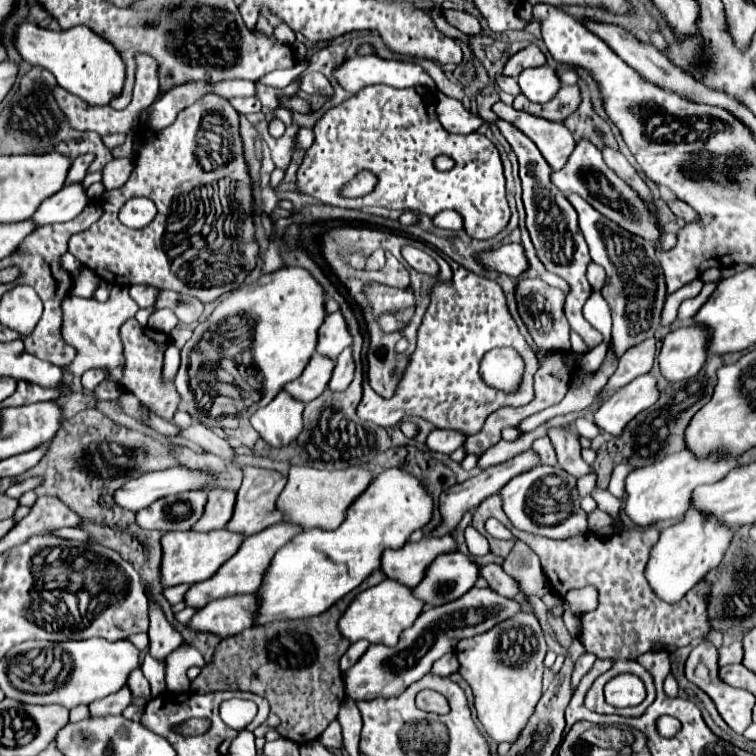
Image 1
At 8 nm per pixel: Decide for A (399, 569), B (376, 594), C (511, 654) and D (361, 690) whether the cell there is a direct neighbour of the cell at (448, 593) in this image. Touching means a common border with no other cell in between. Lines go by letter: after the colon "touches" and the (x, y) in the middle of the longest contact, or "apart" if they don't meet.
A: touches (432, 564)
B: touches (417, 596)
C: apart
D: touches (454, 599)

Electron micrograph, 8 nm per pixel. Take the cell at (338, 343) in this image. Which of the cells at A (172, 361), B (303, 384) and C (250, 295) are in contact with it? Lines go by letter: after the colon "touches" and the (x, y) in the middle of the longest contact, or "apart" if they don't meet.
A: apart
B: touches (325, 355)
C: touches (318, 333)

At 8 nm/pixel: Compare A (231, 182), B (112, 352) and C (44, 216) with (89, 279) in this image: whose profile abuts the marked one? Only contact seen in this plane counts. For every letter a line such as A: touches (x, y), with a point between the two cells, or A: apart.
A: touches (93, 271)
B: touches (81, 297)
C: apart

